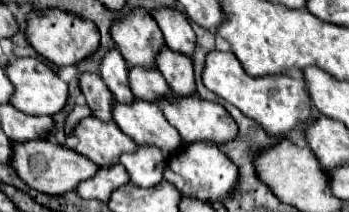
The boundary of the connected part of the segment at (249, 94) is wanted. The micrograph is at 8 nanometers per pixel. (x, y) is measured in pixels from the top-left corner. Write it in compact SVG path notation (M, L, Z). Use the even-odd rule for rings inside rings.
M211 50L205 58L205 68L201 78L205 88L209 88L219 98L237 106L245 116L259 122L273 136L279 136L281 132L287 132L293 126L303 124L311 118L311 98L305 90L303 78L291 78L283 74L253 78L243 70L243 66L239 66L239 60L235 58L233 52Z

